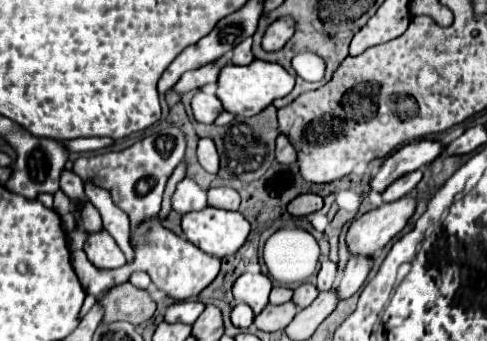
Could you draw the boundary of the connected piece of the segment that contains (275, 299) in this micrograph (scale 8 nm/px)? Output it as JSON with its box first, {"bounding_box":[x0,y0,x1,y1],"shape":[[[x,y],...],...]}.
{"bounding_box":[269,287,293,305],"shape":[[[273,287],[271,297],[269,297],[269,303],[271,305],[281,305],[281,303],[291,301],[291,297],[293,297],[293,291],[291,289],[287,289],[287,287]]]}

